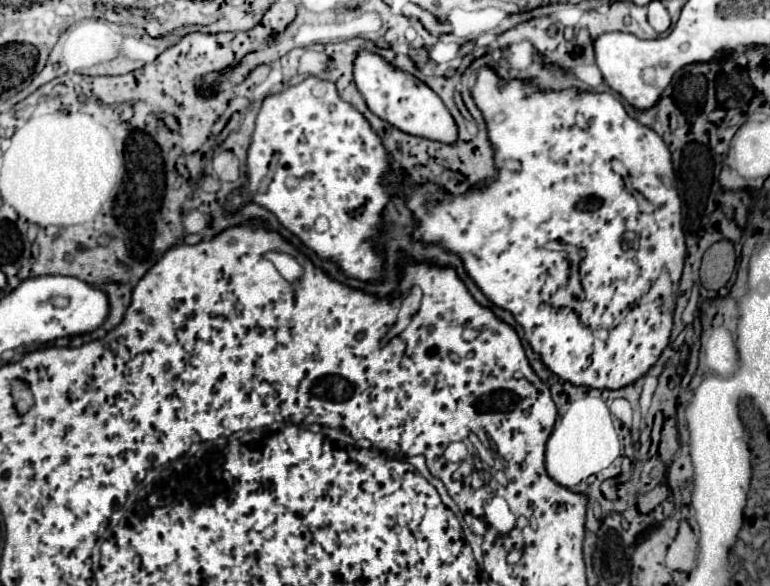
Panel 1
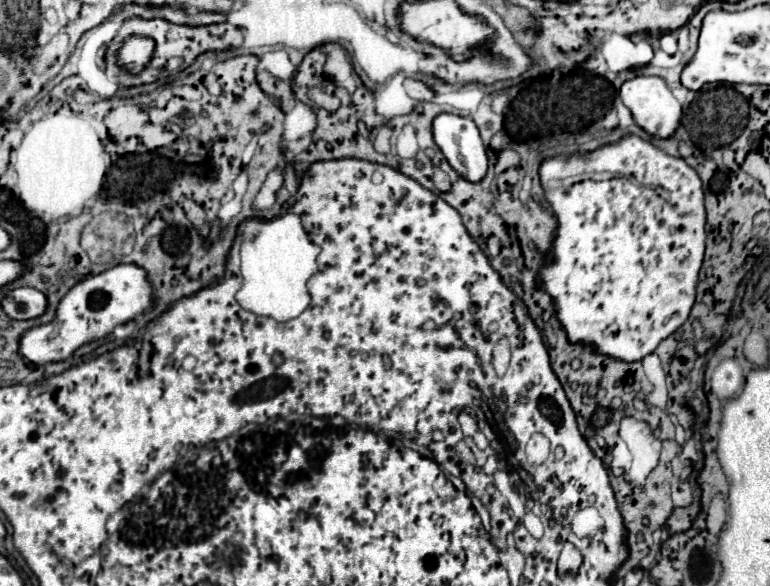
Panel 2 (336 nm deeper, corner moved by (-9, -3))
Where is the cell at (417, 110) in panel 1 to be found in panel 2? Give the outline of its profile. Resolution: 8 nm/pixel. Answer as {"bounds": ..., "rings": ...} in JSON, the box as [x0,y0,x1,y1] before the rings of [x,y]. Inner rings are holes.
{"bounds":[434,114,488,182],"rings":[[[440,114],[434,120],[434,140],[448,164],[468,182],[484,180],[488,172],[488,154],[480,132],[470,118]]]}

